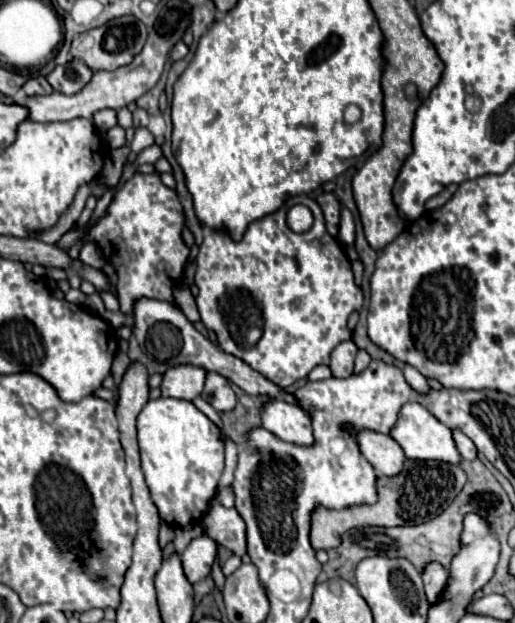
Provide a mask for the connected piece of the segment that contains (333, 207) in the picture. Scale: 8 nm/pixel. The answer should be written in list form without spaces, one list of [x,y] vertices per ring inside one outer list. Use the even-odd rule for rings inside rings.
[[[322,193],[322,195],[318,195],[316,201],[318,201],[318,205],[324,211],[328,233],[336,237],[336,233],[338,233],[338,221],[340,221],[340,201],[334,197],[334,193]]]

